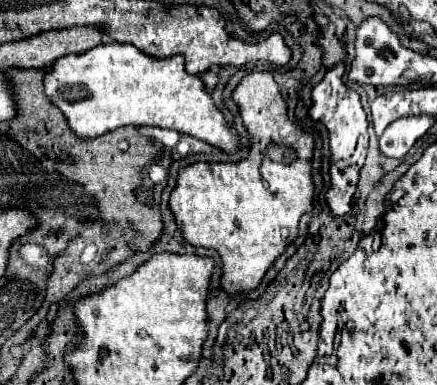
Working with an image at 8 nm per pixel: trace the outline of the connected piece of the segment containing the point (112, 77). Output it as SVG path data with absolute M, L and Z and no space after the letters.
M119 42L99 44L81 54L61 56L47 72L45 94L51 98L51 102L55 102L63 110L67 122L71 124L71 130L75 130L79 138L97 138L115 128L133 124L133 126L171 128L181 134L189 134L197 140L203 140L211 146L217 146L227 154L235 154L241 148L239 134L229 126L225 114L217 108L211 94L205 90L205 82L201 80L201 76L187 74L185 58L181 54L175 54L171 58L153 58L131 44L119 44Z

